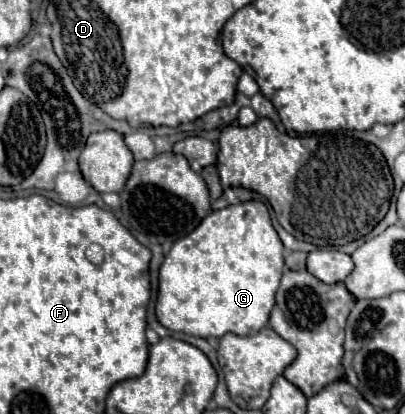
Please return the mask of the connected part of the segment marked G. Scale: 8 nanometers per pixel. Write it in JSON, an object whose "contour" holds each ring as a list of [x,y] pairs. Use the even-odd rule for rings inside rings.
{"contour":[[[243,201],[225,209],[211,211],[193,233],[177,239],[159,269],[159,295],[155,313],[161,325],[195,337],[223,337],[225,333],[255,335],[269,321],[275,305],[283,263],[283,243],[271,225],[267,207],[261,201]]]}

